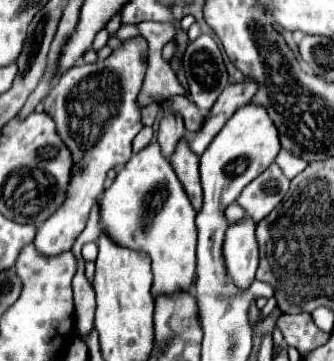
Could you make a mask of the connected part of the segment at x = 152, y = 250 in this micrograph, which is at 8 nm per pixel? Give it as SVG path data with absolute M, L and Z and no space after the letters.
M156 140L128 160L114 184L100 198L102 232L110 234L116 244L142 250L152 258L154 296L168 294L168 290L188 290L192 286L196 274L194 218L196 210Z

